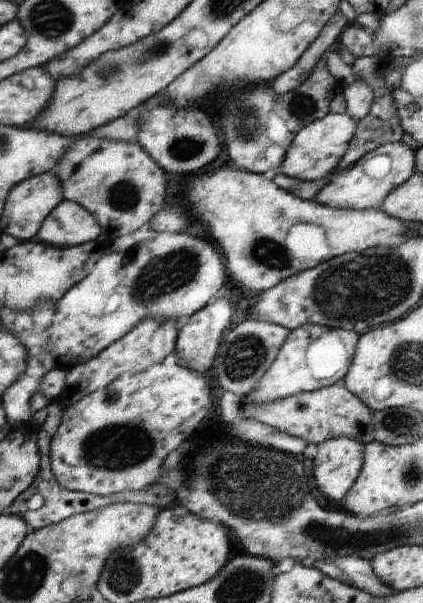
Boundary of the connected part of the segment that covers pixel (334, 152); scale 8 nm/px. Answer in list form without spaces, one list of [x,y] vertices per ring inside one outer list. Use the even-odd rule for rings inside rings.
[[[328,113],[324,118],[315,120],[294,136],[290,146],[284,150],[286,156],[284,156],[282,164],[274,170],[274,173],[285,174],[296,180],[308,182],[318,182],[322,178],[326,178],[330,172],[336,170],[338,162],[346,154],[348,143],[352,140],[356,128],[356,120],[350,118],[346,113]]]

